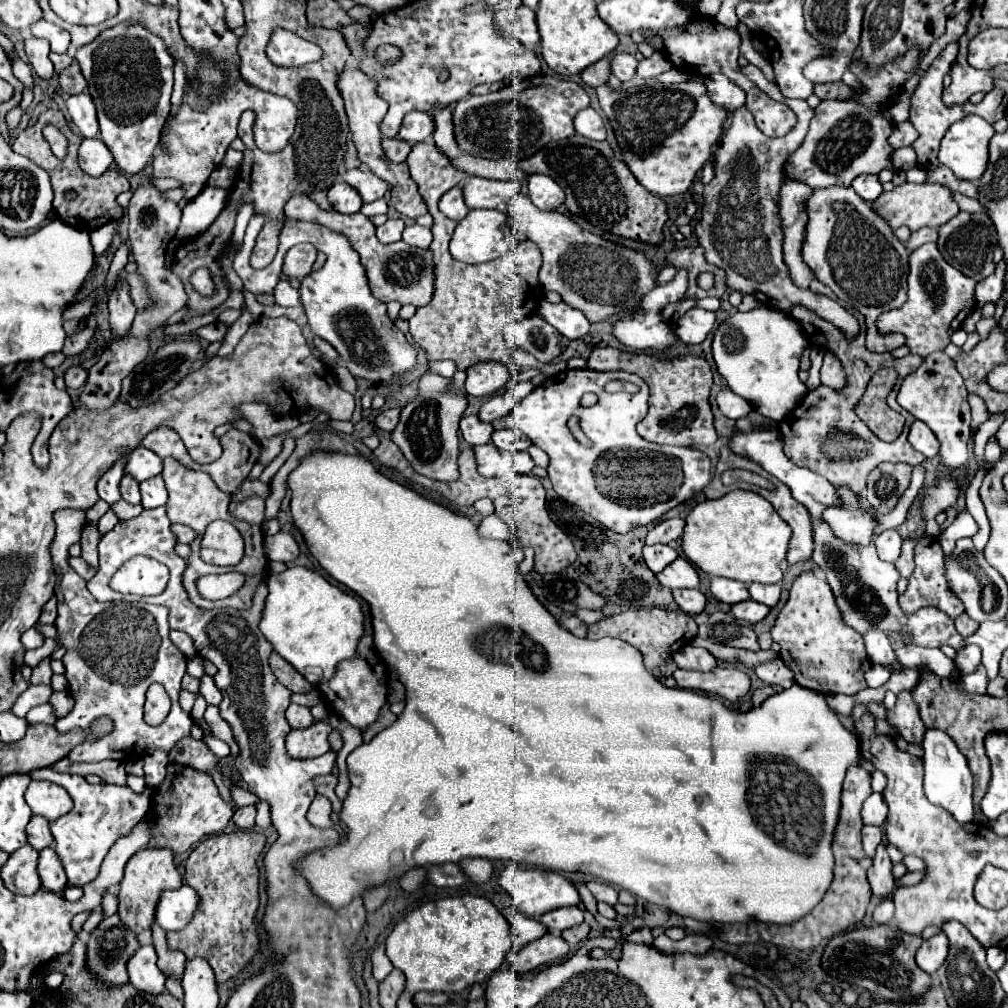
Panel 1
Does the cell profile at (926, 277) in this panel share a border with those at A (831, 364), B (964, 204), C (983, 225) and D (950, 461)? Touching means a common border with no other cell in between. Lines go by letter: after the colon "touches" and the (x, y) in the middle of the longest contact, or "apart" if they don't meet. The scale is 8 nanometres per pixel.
A: apart
B: apart
C: touches (952, 265)
D: touches (933, 352)

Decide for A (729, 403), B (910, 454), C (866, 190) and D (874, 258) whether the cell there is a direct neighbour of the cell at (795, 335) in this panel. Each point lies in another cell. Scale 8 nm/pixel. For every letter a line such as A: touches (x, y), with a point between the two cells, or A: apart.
A: touches (740, 396)
B: touches (801, 327)
C: apart
D: apart

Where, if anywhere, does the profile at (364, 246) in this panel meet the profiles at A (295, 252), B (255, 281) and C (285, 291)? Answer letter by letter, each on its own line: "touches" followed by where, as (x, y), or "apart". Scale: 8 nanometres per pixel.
A: apart
B: touches (352, 248)
C: apart

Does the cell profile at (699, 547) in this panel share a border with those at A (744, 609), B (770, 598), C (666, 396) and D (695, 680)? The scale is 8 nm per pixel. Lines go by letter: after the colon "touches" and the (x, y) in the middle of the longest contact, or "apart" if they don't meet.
A: apart
B: touches (763, 582)
C: apart
D: apart

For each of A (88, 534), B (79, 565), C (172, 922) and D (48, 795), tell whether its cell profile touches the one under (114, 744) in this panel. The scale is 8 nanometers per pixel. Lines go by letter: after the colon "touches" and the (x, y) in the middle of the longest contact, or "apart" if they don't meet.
A: touches (81, 532)
B: touches (75, 570)
C: apart
D: apart

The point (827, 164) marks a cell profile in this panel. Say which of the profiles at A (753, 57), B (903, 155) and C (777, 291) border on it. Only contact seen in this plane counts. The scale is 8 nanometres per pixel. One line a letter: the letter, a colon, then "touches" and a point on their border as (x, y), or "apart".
A: apart
B: touches (889, 159)
C: touches (798, 147)

